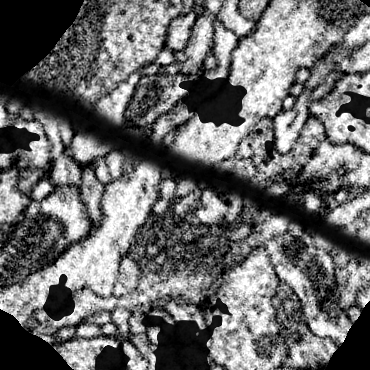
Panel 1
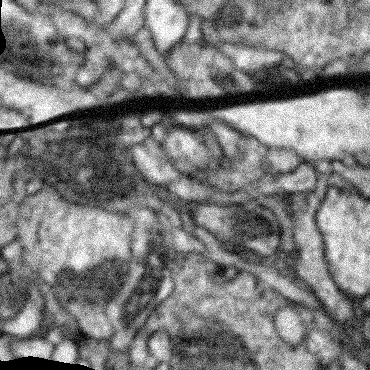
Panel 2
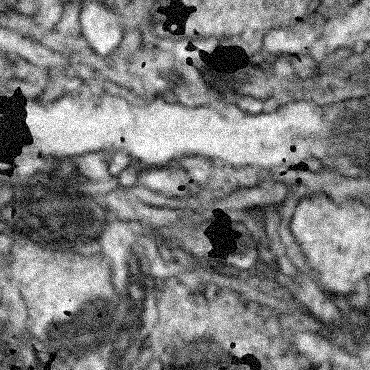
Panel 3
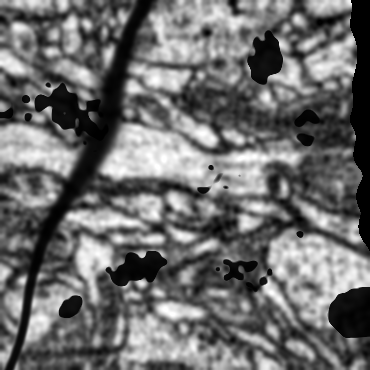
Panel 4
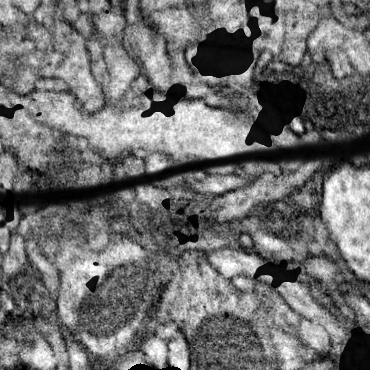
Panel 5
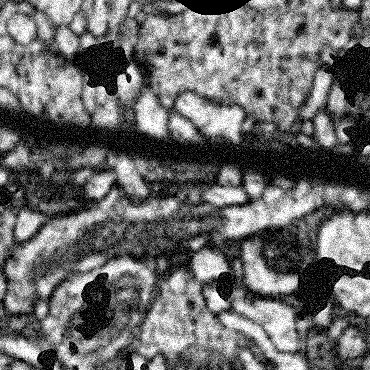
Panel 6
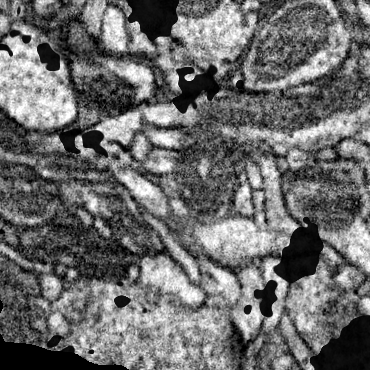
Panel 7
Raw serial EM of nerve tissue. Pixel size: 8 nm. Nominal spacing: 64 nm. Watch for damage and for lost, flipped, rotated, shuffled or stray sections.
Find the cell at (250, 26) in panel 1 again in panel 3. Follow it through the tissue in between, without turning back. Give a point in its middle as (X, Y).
(304, 67)

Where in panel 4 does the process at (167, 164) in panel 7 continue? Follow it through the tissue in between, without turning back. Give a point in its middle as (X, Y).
(149, 207)

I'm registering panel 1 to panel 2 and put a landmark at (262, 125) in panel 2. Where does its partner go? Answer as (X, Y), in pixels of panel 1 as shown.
(217, 147)

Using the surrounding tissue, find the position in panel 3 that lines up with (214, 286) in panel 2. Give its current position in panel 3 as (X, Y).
(198, 306)

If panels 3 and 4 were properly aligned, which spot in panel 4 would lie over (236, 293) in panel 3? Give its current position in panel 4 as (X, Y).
(209, 323)

